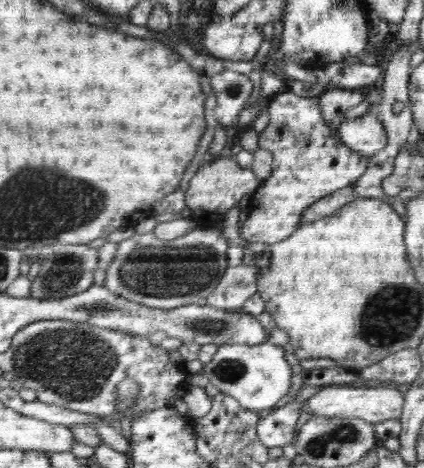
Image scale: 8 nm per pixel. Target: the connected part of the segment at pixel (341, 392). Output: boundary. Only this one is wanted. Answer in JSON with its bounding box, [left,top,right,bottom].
[302,384,405,425]

